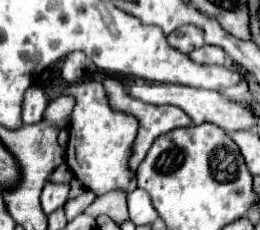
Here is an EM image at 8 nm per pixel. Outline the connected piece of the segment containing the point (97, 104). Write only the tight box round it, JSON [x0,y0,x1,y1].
[62,81,138,195]

